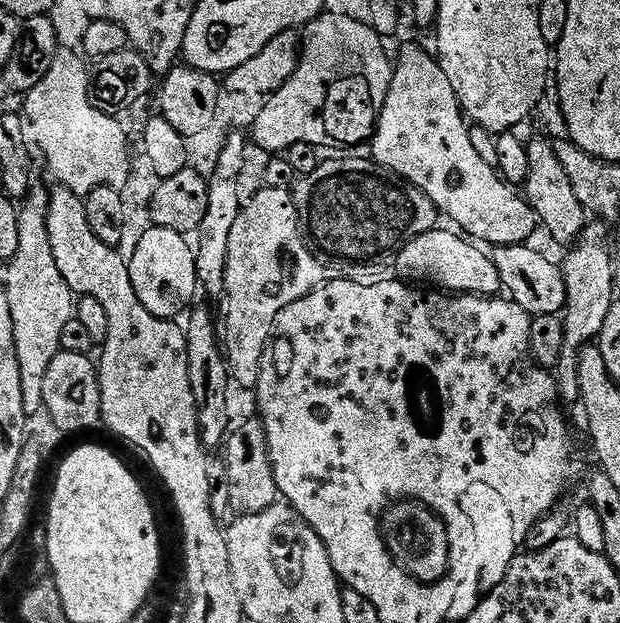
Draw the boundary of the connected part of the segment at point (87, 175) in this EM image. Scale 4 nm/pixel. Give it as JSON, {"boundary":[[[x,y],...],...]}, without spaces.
{"boundary":[[[55,52],[53,60],[49,61],[48,74],[44,74],[38,85],[24,97],[24,116],[33,143],[34,140],[38,143],[51,174],[58,179],[55,181],[84,198],[101,184],[125,189],[125,184],[130,180],[130,144],[118,121],[121,119],[101,112],[90,99],[91,73],[87,61],[75,52]]]}

